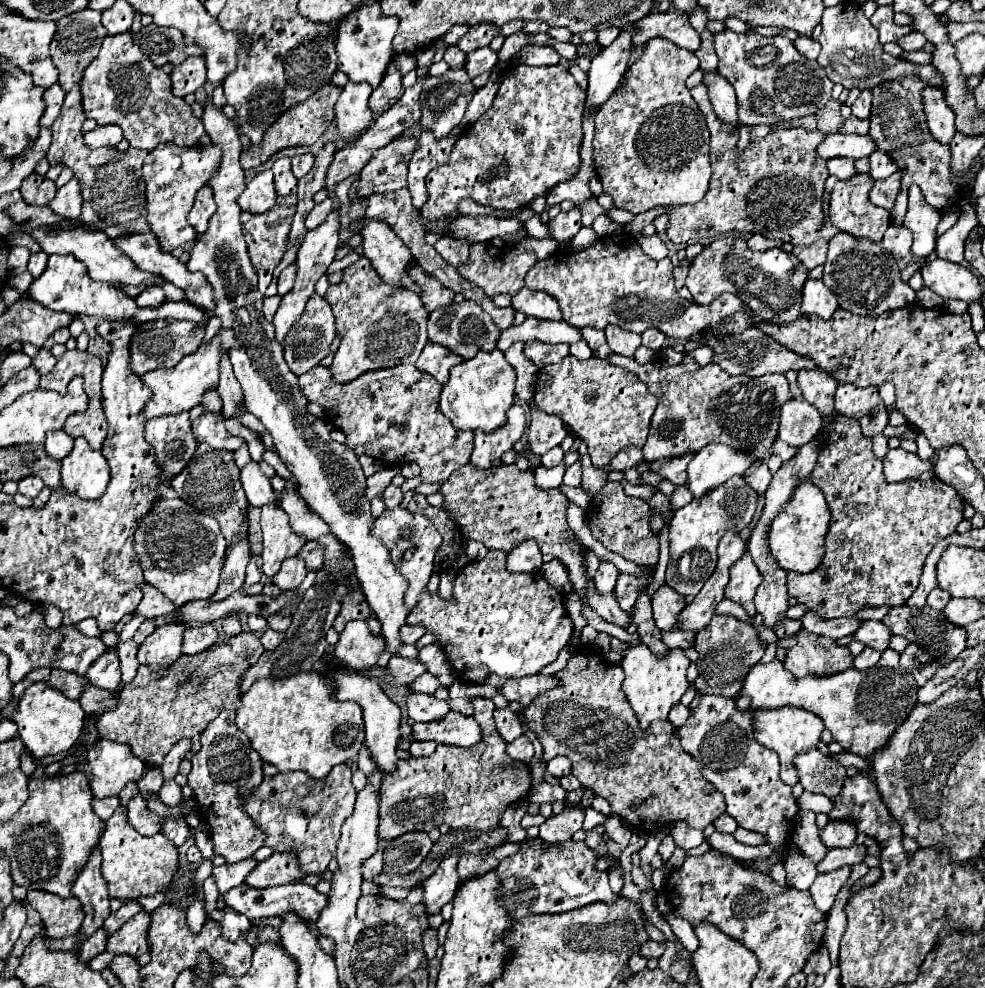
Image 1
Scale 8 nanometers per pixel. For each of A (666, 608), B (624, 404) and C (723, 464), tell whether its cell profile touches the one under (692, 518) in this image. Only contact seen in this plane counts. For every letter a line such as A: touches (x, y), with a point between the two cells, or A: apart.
A: touches (675, 589)
B: apart
C: touches (718, 486)

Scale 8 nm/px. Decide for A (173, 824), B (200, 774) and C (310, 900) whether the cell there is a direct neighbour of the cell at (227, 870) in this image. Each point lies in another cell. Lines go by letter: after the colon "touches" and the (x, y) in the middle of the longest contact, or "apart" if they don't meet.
A: apart
B: touches (239, 860)
C: touches (232, 887)

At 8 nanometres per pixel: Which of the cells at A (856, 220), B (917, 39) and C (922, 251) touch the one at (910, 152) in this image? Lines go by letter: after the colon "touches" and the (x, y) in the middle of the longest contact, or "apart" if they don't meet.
A: touches (889, 217)
B: apart
C: touches (923, 197)

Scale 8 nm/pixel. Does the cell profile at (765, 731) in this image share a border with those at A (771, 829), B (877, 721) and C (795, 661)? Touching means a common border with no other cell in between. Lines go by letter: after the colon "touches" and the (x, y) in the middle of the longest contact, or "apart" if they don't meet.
A: touches (761, 743)
B: touches (795, 707)
C: apart

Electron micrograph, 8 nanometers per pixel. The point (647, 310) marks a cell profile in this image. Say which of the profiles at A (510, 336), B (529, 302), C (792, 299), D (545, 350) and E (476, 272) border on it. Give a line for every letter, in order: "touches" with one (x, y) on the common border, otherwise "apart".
A: touches (570, 323)
B: touches (549, 295)
C: touches (719, 294)
D: apart
E: touches (527, 272)

